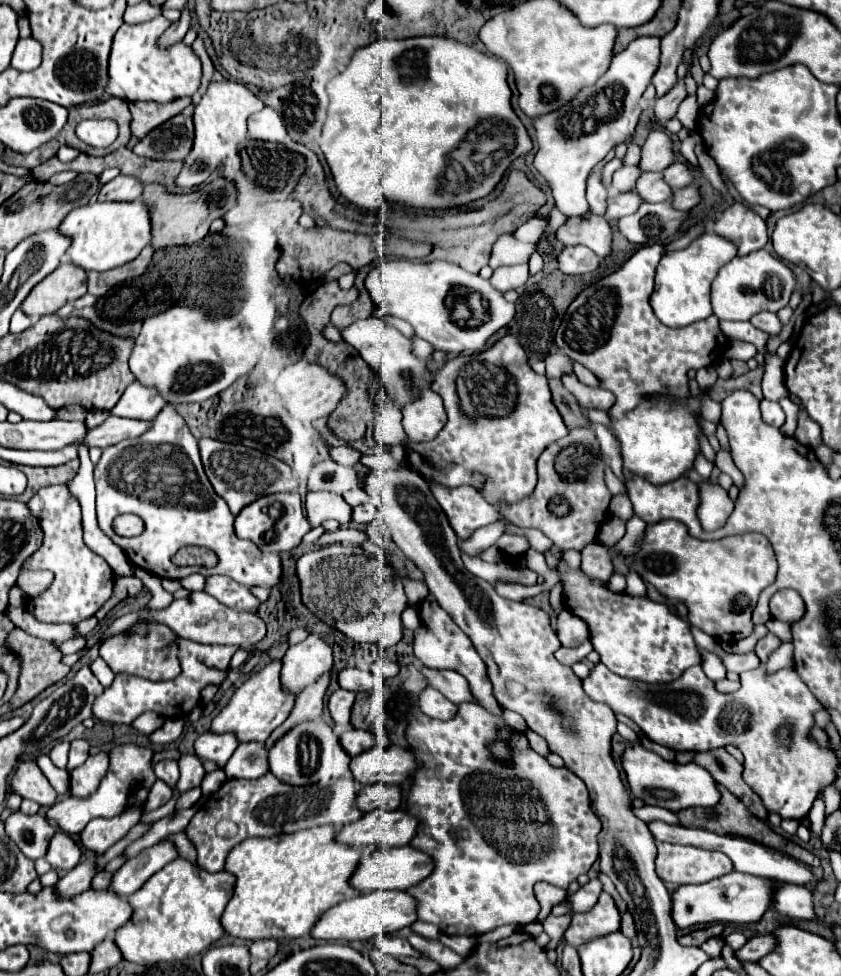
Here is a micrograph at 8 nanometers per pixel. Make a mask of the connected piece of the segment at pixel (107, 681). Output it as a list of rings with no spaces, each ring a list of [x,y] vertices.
[[[96,658],[94,662],[92,662],[92,674],[100,680],[100,684],[106,688],[106,686],[110,686],[112,684],[112,680],[114,680],[114,672],[110,670],[110,666],[102,660],[102,658]]]

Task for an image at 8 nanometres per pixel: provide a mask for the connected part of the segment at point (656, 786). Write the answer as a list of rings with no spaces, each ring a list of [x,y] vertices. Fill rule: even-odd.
[[[634,742],[634,744],[628,744],[628,748],[622,754],[622,768],[626,770],[632,796],[644,800],[644,804],[664,806],[672,812],[678,812],[690,806],[714,808],[718,804],[718,790],[716,790],[714,778],[710,776],[710,772],[706,772],[706,768],[694,762],[688,762],[688,764],[666,762],[658,754],[640,746],[640,742]]]

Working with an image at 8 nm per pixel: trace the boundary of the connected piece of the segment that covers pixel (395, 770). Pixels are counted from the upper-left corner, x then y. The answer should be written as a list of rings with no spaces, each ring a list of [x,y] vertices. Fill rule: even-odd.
[[[402,746],[370,748],[350,762],[352,778],[356,784],[400,784],[412,776],[416,768],[416,756],[412,750]]]

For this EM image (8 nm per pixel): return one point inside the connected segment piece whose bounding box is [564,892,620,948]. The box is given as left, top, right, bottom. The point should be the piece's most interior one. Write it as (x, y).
(603, 918)

